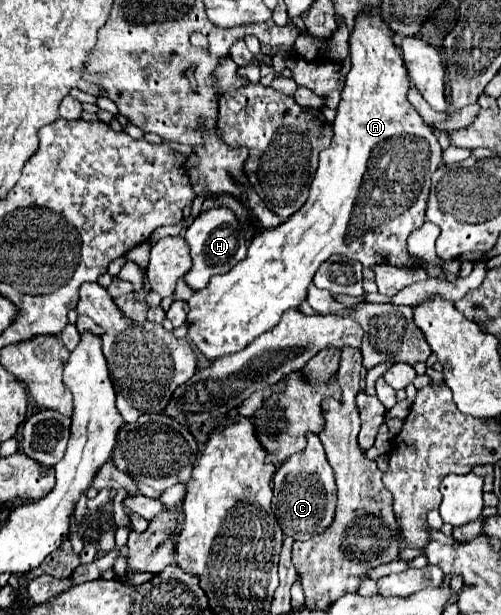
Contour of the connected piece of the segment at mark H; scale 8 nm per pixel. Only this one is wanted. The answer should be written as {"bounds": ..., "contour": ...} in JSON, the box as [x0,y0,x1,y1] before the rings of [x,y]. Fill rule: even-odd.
{"bounds":[183,208,247,292],"contour":[[[213,208],[213,210],[207,210],[207,212],[201,212],[193,224],[187,228],[185,232],[185,240],[191,248],[191,258],[193,258],[193,266],[191,270],[183,276],[185,284],[197,292],[197,290],[203,290],[209,280],[217,274],[225,274],[229,272],[237,262],[241,262],[247,254],[247,242],[245,242],[245,236],[243,236],[243,228],[241,228],[241,222],[237,220],[237,216],[227,210],[227,208]]]}

